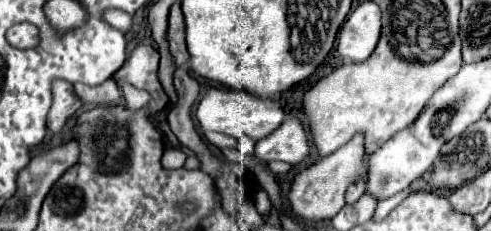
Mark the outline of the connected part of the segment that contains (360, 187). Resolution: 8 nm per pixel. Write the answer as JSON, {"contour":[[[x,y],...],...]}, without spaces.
{"contour":[[[359,179],[359,181],[355,181],[355,183],[347,189],[345,199],[347,199],[347,203],[355,203],[363,193],[365,193],[365,183]]]}

